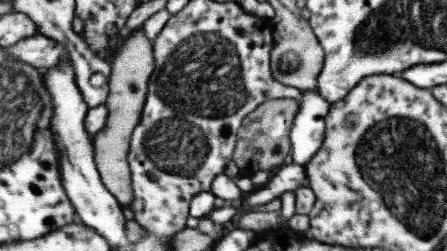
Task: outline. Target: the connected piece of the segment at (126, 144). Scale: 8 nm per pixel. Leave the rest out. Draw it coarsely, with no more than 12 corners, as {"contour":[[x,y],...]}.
{"contour":[[142,26],[110,57],[106,127],[94,136],[102,181],[135,201],[128,159],[156,72]]}

